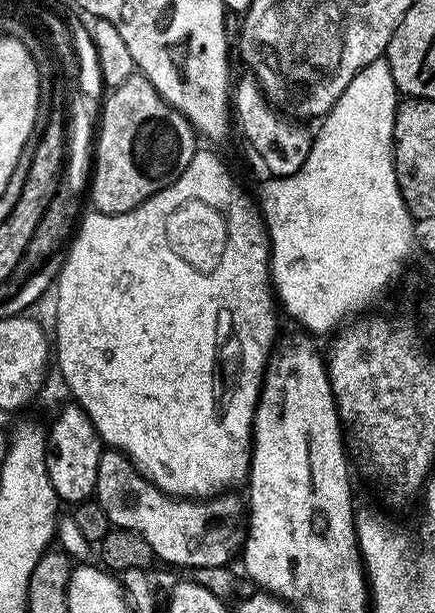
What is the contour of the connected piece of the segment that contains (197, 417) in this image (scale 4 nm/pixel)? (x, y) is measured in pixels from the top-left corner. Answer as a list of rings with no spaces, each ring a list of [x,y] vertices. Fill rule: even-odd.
[[[197,149],[197,150],[196,150],[196,151],[195,151],[195,153],[194,153],[194,156],[193,156],[193,157],[191,157],[191,161],[190,161],[190,164],[189,164],[189,165],[187,165],[187,167],[186,167],[186,168],[185,168],[185,169],[184,169],[184,171],[183,171],[183,173],[182,173],[182,175],[181,175],[181,176],[180,176],[180,177],[179,177],[179,178],[178,178],[178,179],[177,179],[177,180],[175,180],[175,181],[174,181],[174,182],[173,182],[173,183],[171,183],[171,184],[169,184],[169,185],[167,185],[167,187],[166,187],[166,188],[163,188],[163,189],[162,189],[162,191],[161,191],[161,192],[157,192],[157,193],[155,193],[155,194],[154,194],[154,195],[153,195],[153,196],[152,196],[152,197],[151,197],[151,198],[150,198],[150,199],[147,199],[147,200],[145,200],[145,201],[143,201],[143,203],[142,203],[142,204],[139,204],[139,205],[138,205],[138,207],[137,207],[137,208],[133,208],[133,209],[131,209],[131,210],[130,210],[130,211],[129,211],[129,212],[125,212],[125,213],[119,213],[119,214],[118,214],[118,215],[104,215],[104,214],[103,214],[103,213],[102,213],[102,212],[101,212],[101,211],[96,211],[96,210],[94,210],[94,211],[93,211],[93,212],[92,212],[92,213],[90,213],[90,214],[91,214],[91,215],[89,215],[89,216],[87,216],[87,215],[88,215],[88,214],[86,214],[86,215],[85,215],[85,216],[84,216],[84,218],[82,218],[82,219],[81,219],[81,220],[80,220],[80,223],[79,223],[79,226],[78,226],[78,227],[77,227],[77,228],[76,228],[76,231],[75,231],[75,234],[74,234],[74,235],[73,235],[73,236],[72,236],[72,239],[71,239],[71,242],[70,242],[70,243],[69,243],[69,244],[68,244],[68,247],[67,247],[67,252],[68,252],[68,251],[69,251],[69,256],[67,256],[67,257],[66,257],[66,259],[65,259],[65,264],[63,264],[63,265],[62,265],[62,267],[61,267],[61,276],[56,276],[56,279],[55,279],[55,282],[56,282],[56,283],[57,283],[57,285],[58,285],[58,289],[59,289],[59,305],[58,305],[58,315],[57,315],[57,320],[56,320],[56,326],[55,326],[55,367],[58,367],[58,369],[59,369],[59,370],[61,370],[61,375],[62,375],[62,377],[63,377],[63,378],[65,378],[65,383],[66,383],[66,385],[67,385],[67,386],[69,386],[69,391],[70,391],[70,393],[71,393],[71,394],[73,394],[73,395],[74,395],[74,397],[75,397],[75,398],[77,398],[77,399],[74,399],[74,400],[75,400],[75,403],[76,403],[76,406],[79,406],[79,407],[81,407],[81,408],[82,408],[82,409],[83,409],[83,410],[85,410],[85,411],[86,411],[86,412],[87,412],[87,414],[89,414],[89,416],[90,416],[90,417],[91,417],[91,421],[92,421],[92,422],[93,422],[93,424],[94,424],[94,425],[95,425],[95,429],[96,429],[96,430],[97,430],[97,436],[98,436],[98,437],[100,437],[100,438],[101,438],[101,441],[102,441],[102,444],[104,444],[104,446],[105,446],[105,447],[106,447],[106,448],[109,448],[109,449],[112,449],[112,450],[115,450],[115,451],[121,451],[121,452],[123,452],[123,453],[124,453],[124,455],[126,455],[126,457],[128,457],[128,459],[129,459],[129,460],[131,460],[131,462],[132,462],[132,463],[133,463],[133,464],[134,464],[134,465],[135,465],[135,466],[137,466],[137,471],[138,471],[138,473],[140,473],[140,474],[141,474],[141,476],[143,476],[143,478],[145,478],[145,479],[150,479],[150,481],[152,481],[152,483],[153,483],[153,484],[155,484],[155,486],[157,486],[157,488],[158,488],[158,489],[159,489],[159,490],[160,490],[160,491],[166,491],[166,492],[167,492],[167,493],[168,493],[168,494],[169,494],[169,495],[176,495],[176,496],[177,496],[177,498],[179,498],[179,499],[203,499],[203,500],[206,500],[206,499],[208,499],[208,498],[210,498],[210,497],[212,497],[212,496],[215,496],[215,495],[219,495],[219,494],[222,494],[222,493],[225,493],[225,492],[228,492],[228,491],[229,491],[229,490],[230,490],[230,489],[237,489],[237,486],[239,486],[239,485],[240,485],[240,483],[241,483],[241,486],[242,486],[242,484],[244,484],[244,483],[245,483],[245,482],[246,482],[246,480],[248,480],[248,477],[249,477],[249,461],[250,461],[250,458],[251,458],[251,456],[252,456],[252,453],[253,453],[253,418],[254,418],[254,417],[255,417],[255,409],[256,409],[256,408],[257,408],[257,402],[258,402],[258,401],[259,401],[259,397],[260,397],[260,396],[261,396],[261,383],[262,383],[262,381],[263,381],[263,380],[264,380],[264,379],[265,379],[265,366],[267,366],[267,364],[268,364],[268,363],[269,363],[269,357],[270,357],[270,354],[271,354],[271,352],[272,352],[272,351],[273,351],[273,350],[274,350],[274,347],[275,347],[275,344],[276,344],[276,343],[277,343],[277,342],[278,342],[278,339],[279,339],[279,330],[278,330],[278,331],[277,331],[277,311],[278,311],[278,315],[279,315],[279,307],[278,307],[278,304],[277,304],[277,303],[276,303],[276,302],[275,302],[275,292],[274,292],[274,289],[273,289],[273,284],[272,284],[272,282],[271,282],[271,276],[270,276],[270,274],[269,274],[269,257],[270,257],[270,254],[271,254],[271,252],[270,252],[270,250],[269,250],[269,237],[268,237],[268,234],[267,234],[267,228],[266,228],[266,226],[265,226],[265,224],[264,224],[264,222],[263,222],[263,219],[262,219],[262,216],[261,216],[261,215],[260,215],[260,214],[259,214],[259,211],[258,211],[258,208],[257,208],[257,207],[256,207],[256,206],[255,206],[255,203],[254,203],[254,200],[253,200],[253,203],[252,203],[252,201],[251,201],[251,200],[249,200],[249,199],[248,199],[248,197],[247,197],[247,196],[245,196],[245,195],[244,195],[244,193],[243,193],[243,192],[241,192],[241,187],[240,187],[240,185],[239,185],[239,184],[237,184],[237,183],[236,183],[236,181],[235,181],[235,180],[233,180],[233,175],[232,175],[232,173],[231,173],[231,172],[229,172],[229,169],[228,169],[228,167],[227,167],[227,166],[226,166],[226,165],[225,165],[225,163],[224,163],[224,161],[223,161],[223,160],[221,160],[221,159],[220,159],[220,157],[219,157],[219,156],[217,156],[217,155],[216,155],[216,153],[215,153],[215,152],[213,152],[213,151],[203,151],[203,149]],[[185,197],[199,197],[199,201],[205,201],[205,203],[209,203],[209,205],[213,205],[213,207],[215,207],[215,209],[219,209],[219,211],[223,211],[223,215],[225,215],[225,217],[227,217],[227,219],[229,219],[229,231],[231,231],[231,241],[229,241],[229,249],[227,249],[227,253],[225,253],[225,259],[223,259],[223,263],[221,263],[221,265],[219,265],[219,269],[217,269],[217,271],[215,271],[215,273],[203,273],[203,267],[197,267],[197,265],[191,265],[191,261],[187,261],[187,259],[185,259],[185,257],[181,257],[181,255],[179,255],[179,253],[175,253],[175,251],[173,251],[173,247],[171,247],[171,241],[169,241],[169,235],[167,235],[167,233],[165,233],[165,227],[163,227],[163,225],[165,225],[165,215],[167,215],[167,211],[173,211],[173,209],[175,209],[175,207],[177,207],[177,205],[179,205],[179,203],[181,203],[181,201],[185,201]],[[215,345],[243,345],[243,365],[241,365],[241,367],[239,367],[239,357],[237,357],[237,355],[235,355],[235,353],[231,353],[231,355],[227,355],[227,357],[225,357],[225,353],[217,353],[217,355],[219,355],[219,357],[217,357],[217,359],[215,359],[215,365],[213,365],[213,347],[215,347]],[[211,365],[213,365],[213,367],[215,367],[215,369],[237,369],[237,371],[239,371],[239,369],[241,369],[241,377],[239,377],[239,383],[237,383],[237,387],[235,387],[235,395],[231,395],[231,399],[229,399],[229,405],[227,405],[227,407],[225,407],[225,415],[223,415],[223,419],[221,419],[221,423],[219,423],[219,413],[217,413],[217,415],[213,415],[213,393],[211,393]]]

